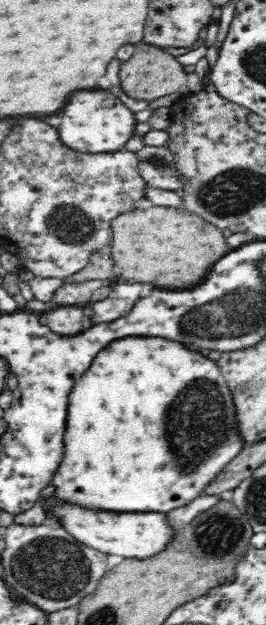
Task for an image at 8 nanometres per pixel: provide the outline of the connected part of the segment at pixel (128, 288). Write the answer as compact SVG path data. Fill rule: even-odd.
M123 283L112 285L109 296L101 301L91 303L93 308L93 324L95 322L107 322L127 315L129 309L141 299L143 283Z

